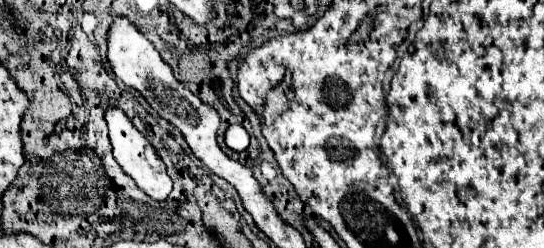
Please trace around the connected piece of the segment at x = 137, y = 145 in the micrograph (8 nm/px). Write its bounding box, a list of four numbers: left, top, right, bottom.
[106,107,172,201]

